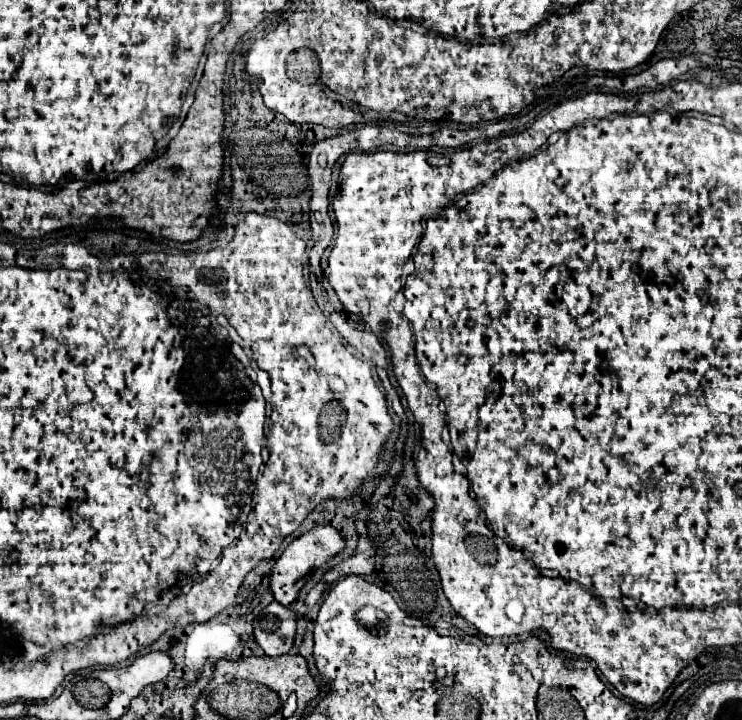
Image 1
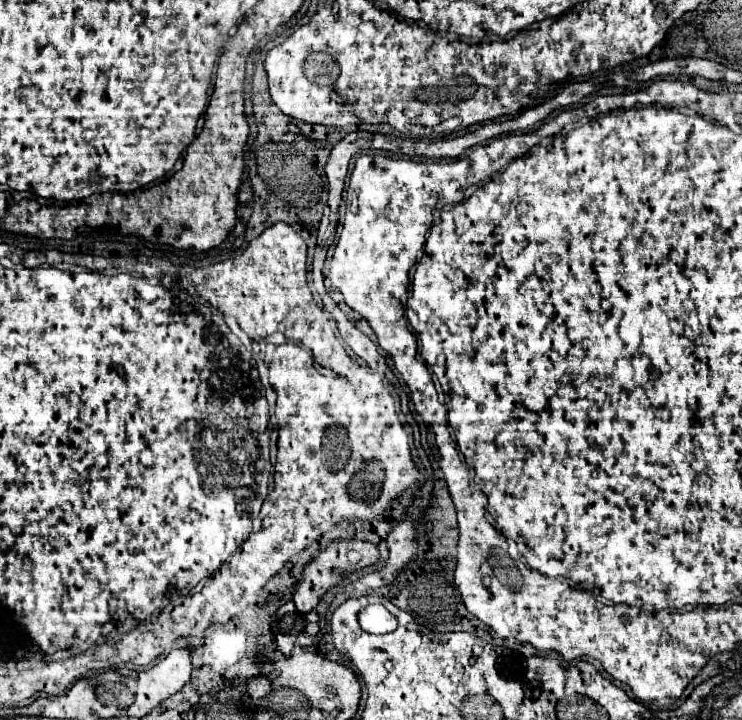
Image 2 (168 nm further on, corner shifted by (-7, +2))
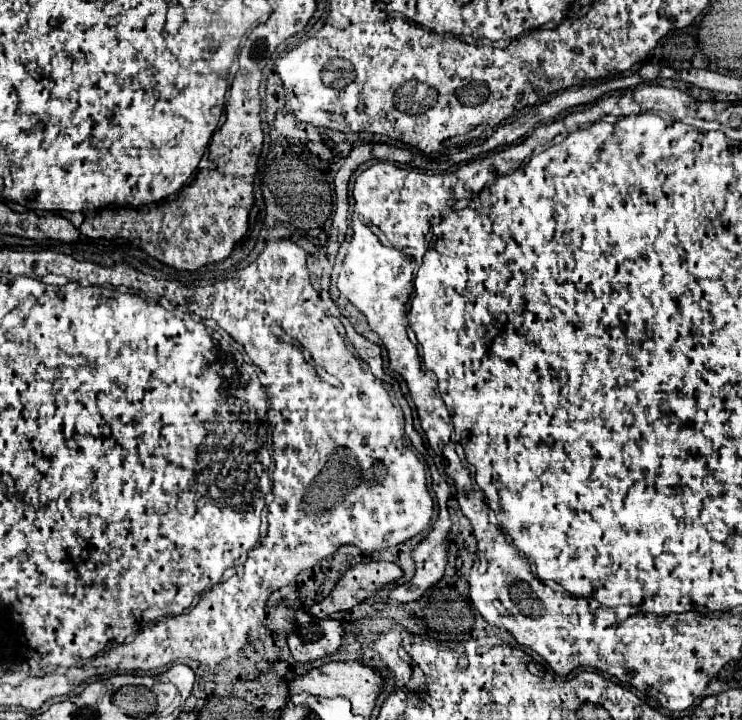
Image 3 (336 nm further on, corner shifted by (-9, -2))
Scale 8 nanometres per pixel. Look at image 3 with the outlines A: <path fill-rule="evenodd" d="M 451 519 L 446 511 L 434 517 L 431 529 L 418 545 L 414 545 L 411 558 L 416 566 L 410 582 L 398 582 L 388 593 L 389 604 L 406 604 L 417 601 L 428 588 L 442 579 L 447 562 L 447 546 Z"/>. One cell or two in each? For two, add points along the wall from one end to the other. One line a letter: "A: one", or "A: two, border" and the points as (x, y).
A: one

